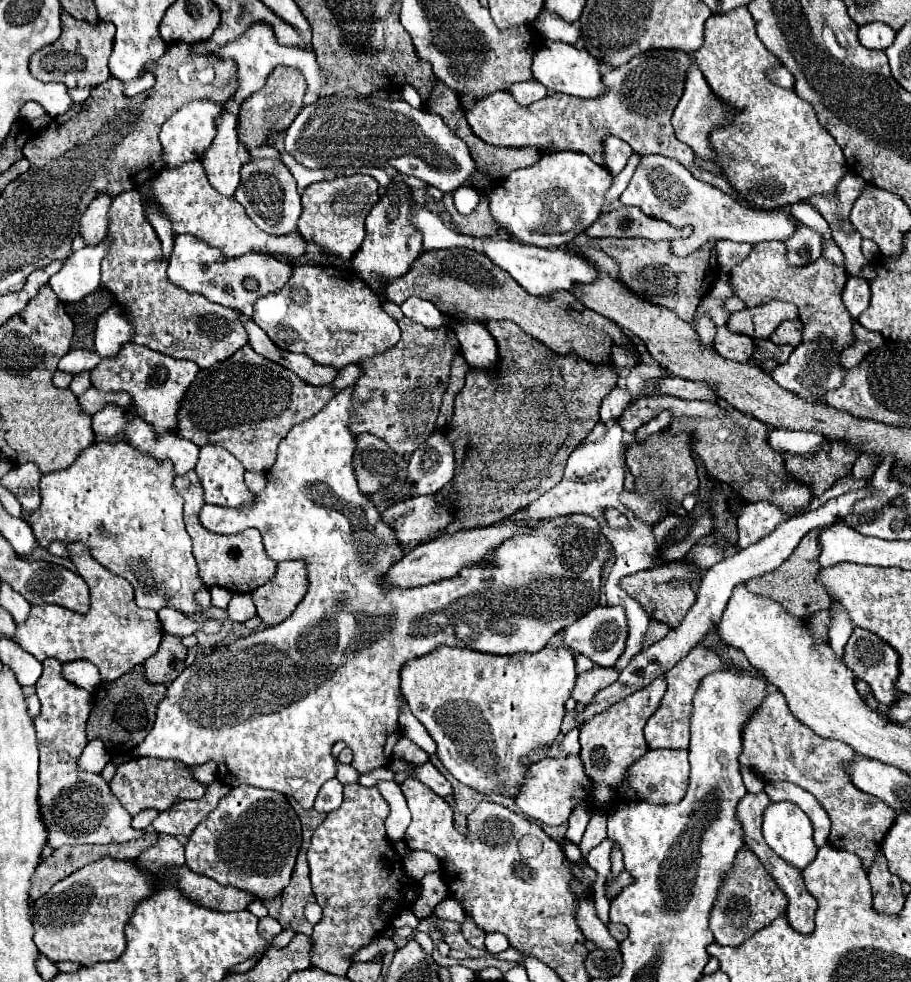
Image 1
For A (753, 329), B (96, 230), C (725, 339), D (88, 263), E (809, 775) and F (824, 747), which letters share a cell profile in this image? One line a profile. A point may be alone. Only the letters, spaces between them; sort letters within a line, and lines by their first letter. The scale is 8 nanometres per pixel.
A
B
C
D
E F

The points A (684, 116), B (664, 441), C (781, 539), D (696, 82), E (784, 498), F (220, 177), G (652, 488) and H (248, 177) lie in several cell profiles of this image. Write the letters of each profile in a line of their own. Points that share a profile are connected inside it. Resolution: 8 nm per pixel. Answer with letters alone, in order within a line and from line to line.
A D
B G
C
E
F
H

